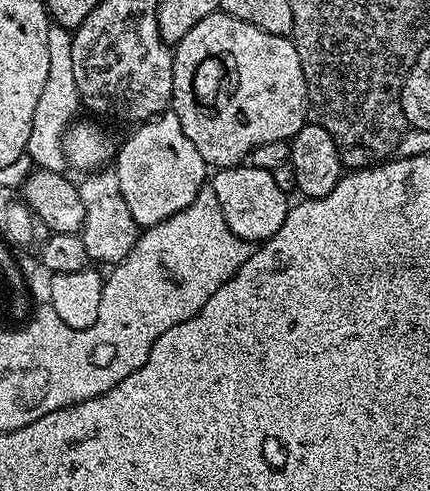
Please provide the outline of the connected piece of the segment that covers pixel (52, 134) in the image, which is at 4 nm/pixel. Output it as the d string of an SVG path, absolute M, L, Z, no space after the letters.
M51 24L48 28L48 80L44 84L44 92L40 92L36 112L32 112L32 132L28 132L26 145L26 154L34 161L35 167L57 174L67 169L66 154L62 151L62 136L77 110L80 110L80 99L72 72L72 34L63 26Z

